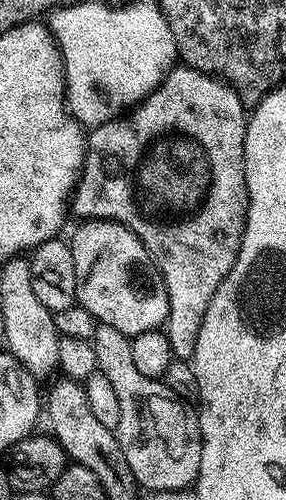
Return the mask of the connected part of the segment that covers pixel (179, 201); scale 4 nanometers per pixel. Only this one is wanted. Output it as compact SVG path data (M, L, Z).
M178 63L167 72L165 79L158 84L154 91L139 101L133 109L123 116L114 118L113 121L93 126L88 133L86 157L89 159L90 165L82 165L80 174L86 181L86 185L76 186L72 194L72 209L74 205L75 211L82 213L87 205L85 216L90 219L102 219L110 214L118 224L125 225L131 233L134 233L142 245L150 245L150 250L146 254L149 257L158 257L154 268L165 281L168 291L170 316L165 335L170 341L175 358L179 361L190 361L193 358L196 351L196 335L200 335L200 323L204 323L204 311L208 311L208 303L212 303L212 295L216 295L220 283L224 283L228 271L232 271L232 267L236 263L236 255L240 251L242 236L246 230L246 212L250 202L246 190L246 176L244 175L244 139L246 138L247 120L247 106L243 105L233 85L204 69L196 69L192 65Z

